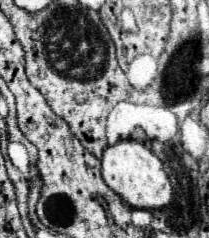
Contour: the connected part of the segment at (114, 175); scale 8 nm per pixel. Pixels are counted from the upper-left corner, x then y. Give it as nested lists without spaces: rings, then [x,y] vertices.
[[[122,140],[114,146],[108,146],[102,156],[102,178],[130,208],[162,210],[174,198],[172,184],[164,172],[160,158],[154,156],[144,142]]]

